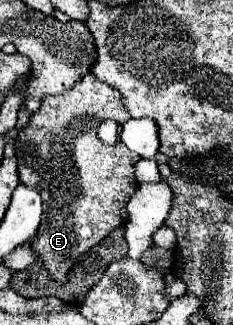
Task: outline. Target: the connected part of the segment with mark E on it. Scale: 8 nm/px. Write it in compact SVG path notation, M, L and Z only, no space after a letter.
M86 74L72 90L44 98L40 110L30 116L28 126L20 130L16 140L20 182L38 190L44 204L42 222L30 246L58 284L66 284L78 256L124 224L126 206L138 188L134 178L138 154L122 142L106 146L96 136L98 126L108 118L124 124L130 114L118 90L102 84L94 74Z

